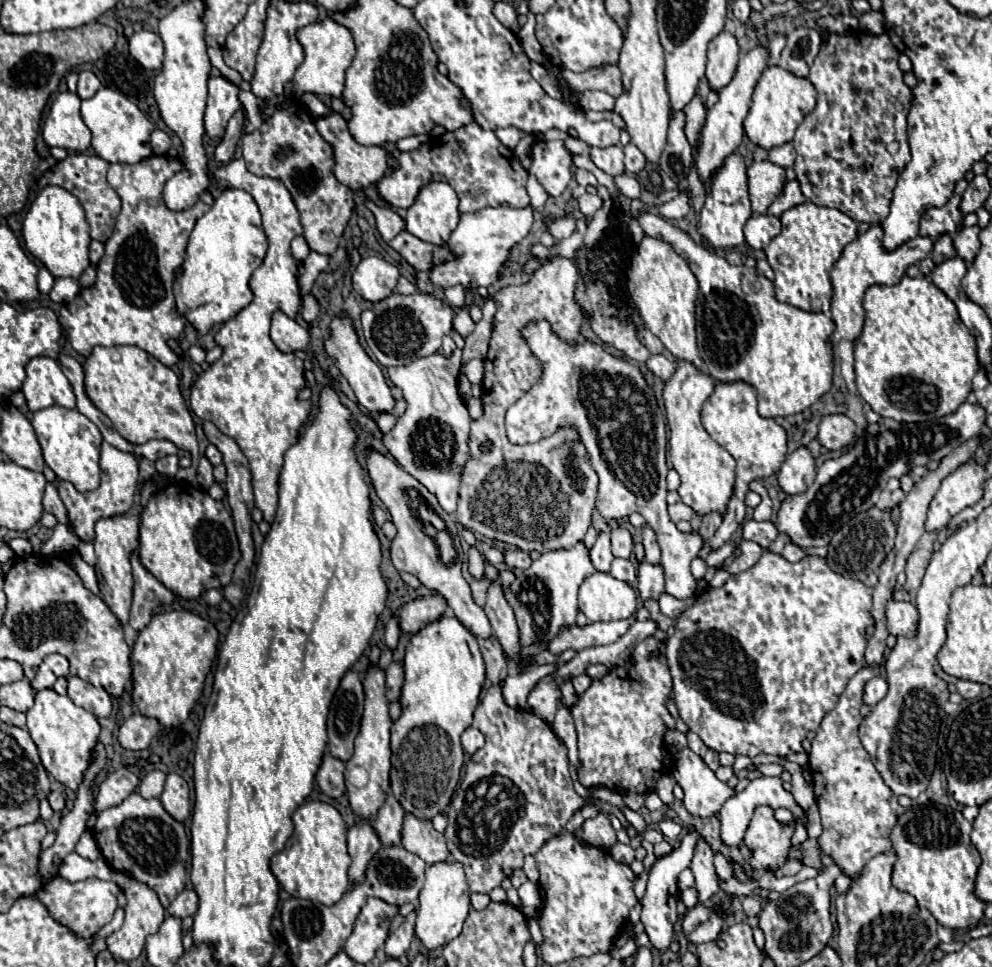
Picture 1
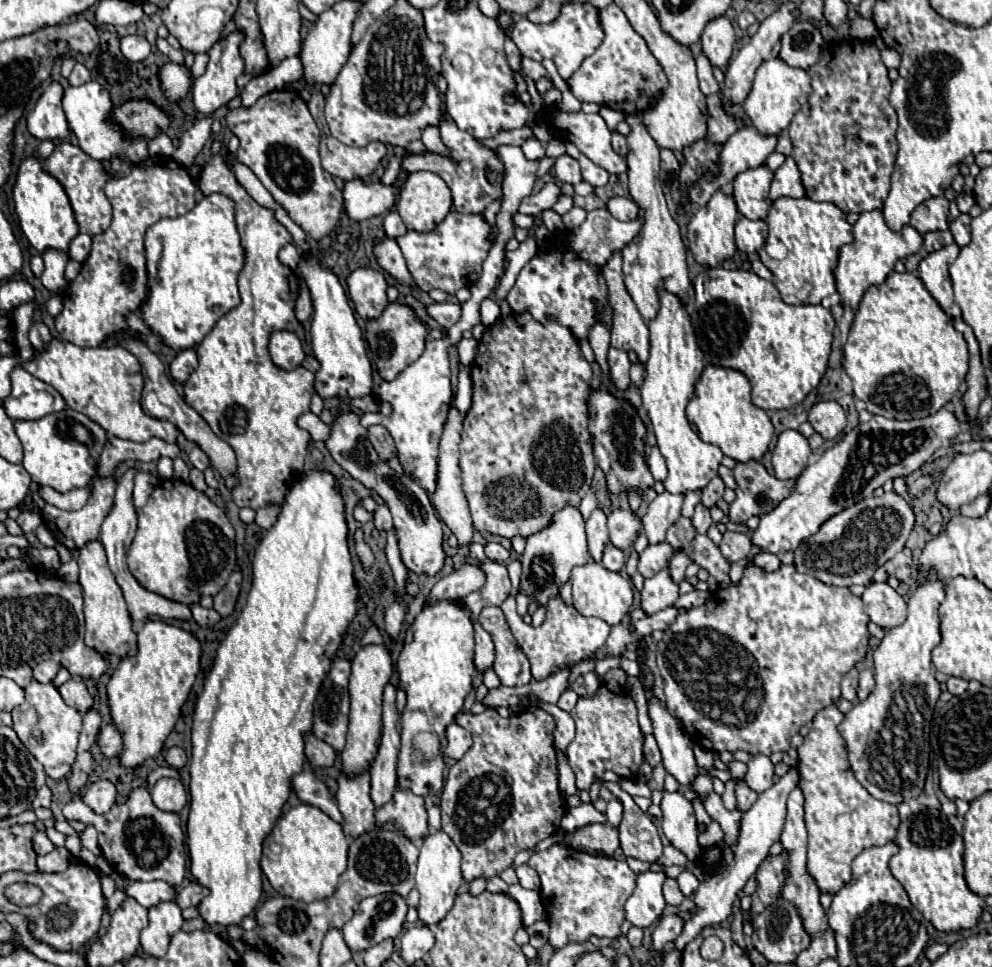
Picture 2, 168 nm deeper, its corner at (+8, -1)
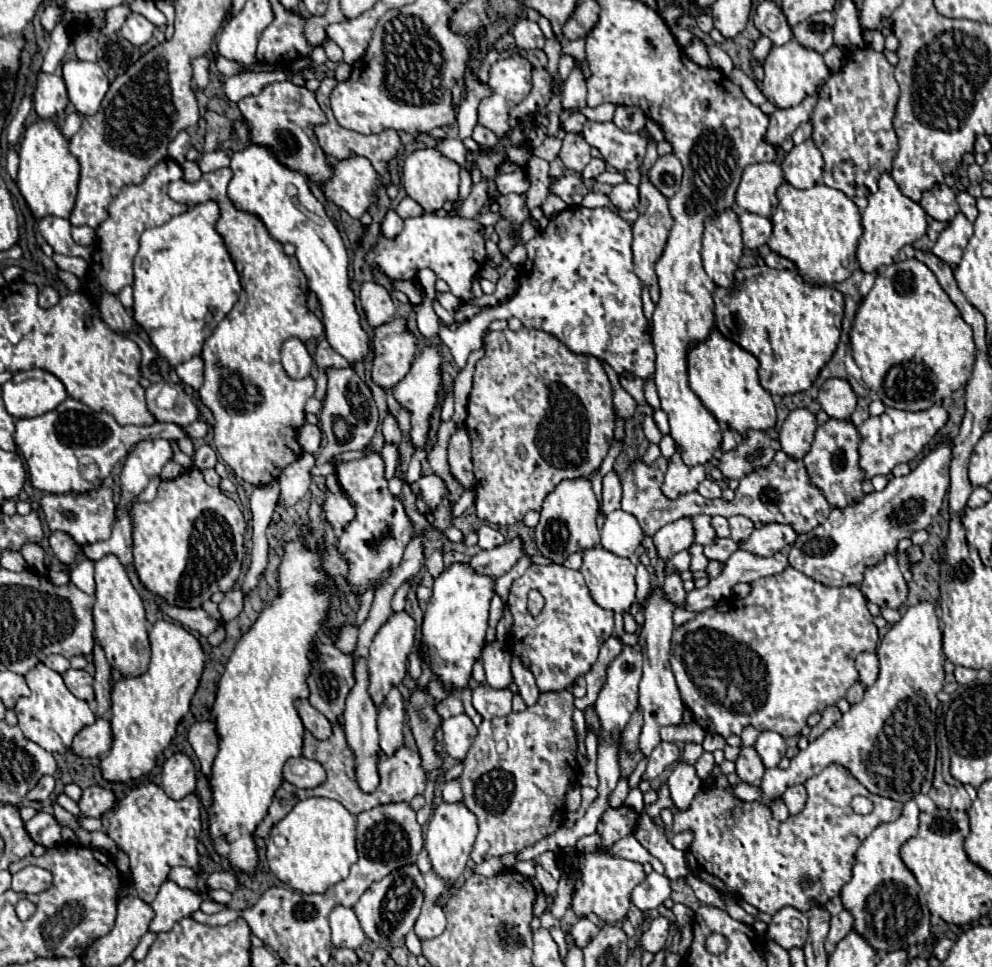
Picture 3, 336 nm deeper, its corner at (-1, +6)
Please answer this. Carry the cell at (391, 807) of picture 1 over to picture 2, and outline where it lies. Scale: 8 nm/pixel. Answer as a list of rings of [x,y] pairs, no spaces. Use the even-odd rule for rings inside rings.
[[[387,685],[383,693],[383,735],[379,751],[371,763],[371,799],[381,807],[393,795],[397,785],[397,753],[399,753],[399,711],[395,707],[395,687]]]

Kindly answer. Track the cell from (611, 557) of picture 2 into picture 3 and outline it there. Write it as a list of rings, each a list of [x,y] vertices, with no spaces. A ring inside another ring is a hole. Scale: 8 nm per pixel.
[[[616,510],[606,516],[602,526],[602,548],[606,548],[608,552],[622,558],[630,558],[642,538],[644,534],[640,530],[640,524],[632,514]]]

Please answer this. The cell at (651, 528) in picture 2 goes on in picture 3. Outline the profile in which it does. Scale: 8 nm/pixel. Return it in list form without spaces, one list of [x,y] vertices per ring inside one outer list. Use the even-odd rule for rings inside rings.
[[[676,450],[672,464],[668,466],[668,472],[664,476],[664,484],[662,484],[662,494],[666,494],[666,498],[674,500],[680,498],[682,494],[690,494],[696,492],[698,484],[706,478],[706,468],[704,466],[686,466],[680,460],[680,452]]]

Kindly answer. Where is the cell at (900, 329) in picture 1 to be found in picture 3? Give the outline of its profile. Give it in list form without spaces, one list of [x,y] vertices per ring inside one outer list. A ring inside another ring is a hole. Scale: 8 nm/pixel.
[[[908,258],[904,262],[894,262],[878,272],[874,288],[862,300],[854,318],[852,356],[862,370],[864,384],[878,394],[884,406],[918,412],[928,410],[934,404],[942,404],[946,396],[968,382],[976,348],[972,340],[972,328],[962,320],[960,310],[940,288],[932,270],[916,258]]]

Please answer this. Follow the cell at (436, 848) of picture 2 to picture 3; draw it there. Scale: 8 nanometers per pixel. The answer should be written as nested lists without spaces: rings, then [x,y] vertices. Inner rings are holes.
[[[438,804],[438,808],[434,810],[432,820],[428,822],[426,828],[426,852],[432,864],[432,870],[444,880],[444,882],[454,882],[460,878],[460,874],[464,872],[468,860],[470,860],[470,852],[474,848],[474,838],[478,832],[478,824],[476,824],[476,816],[462,804]]]

